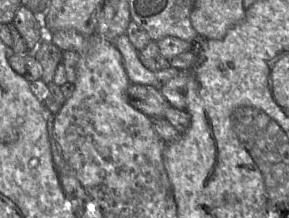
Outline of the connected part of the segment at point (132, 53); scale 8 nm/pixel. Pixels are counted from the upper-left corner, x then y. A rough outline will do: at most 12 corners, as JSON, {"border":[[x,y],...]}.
{"border":[[126,34],[113,45],[122,56],[131,83],[156,88],[163,84],[141,63]]}

